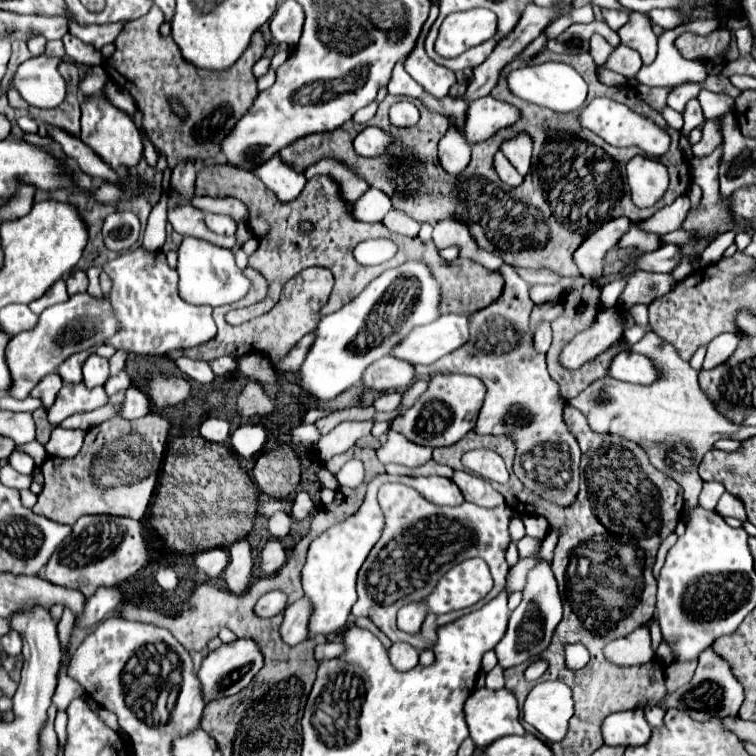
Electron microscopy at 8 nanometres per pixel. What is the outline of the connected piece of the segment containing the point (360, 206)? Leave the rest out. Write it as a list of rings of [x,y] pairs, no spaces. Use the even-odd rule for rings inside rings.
[[[370,188],[358,200],[352,202],[352,214],[360,222],[382,222],[386,212],[390,210],[390,198],[382,194],[382,190]]]

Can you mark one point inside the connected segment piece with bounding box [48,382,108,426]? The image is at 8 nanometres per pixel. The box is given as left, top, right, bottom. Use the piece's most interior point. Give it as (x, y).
(72, 398)

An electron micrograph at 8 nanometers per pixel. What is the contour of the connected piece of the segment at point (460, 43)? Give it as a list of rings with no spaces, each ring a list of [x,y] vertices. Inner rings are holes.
[[[466,10],[466,12],[450,14],[440,26],[440,34],[436,40],[436,52],[444,58],[454,58],[454,56],[460,56],[464,50],[490,40],[494,34],[496,34],[496,16],[492,12],[484,14],[484,10]]]

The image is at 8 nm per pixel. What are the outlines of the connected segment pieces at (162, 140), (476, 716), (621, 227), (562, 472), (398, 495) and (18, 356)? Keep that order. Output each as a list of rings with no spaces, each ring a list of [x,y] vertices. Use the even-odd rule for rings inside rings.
[[[152,6],[142,18],[126,22],[113,43],[116,52],[104,62],[104,70],[110,82],[134,96],[136,106],[144,112],[144,132],[154,142],[156,150],[162,150],[168,156],[168,166],[174,168],[178,160],[208,160],[220,152],[222,136],[234,128],[258,96],[252,66],[262,58],[266,42],[262,32],[256,30],[238,64],[232,64],[232,68],[222,72],[212,72],[184,60],[172,36],[160,36],[158,28],[162,22],[164,14],[158,6]],[[166,96],[176,96],[188,108],[188,120],[182,122],[174,116]]]
[[[476,688],[464,704],[464,714],[470,738],[478,748],[508,734],[524,734],[516,696],[506,688]]]
[[[614,218],[604,222],[596,232],[588,234],[584,242],[574,252],[574,262],[584,278],[594,280],[602,276],[602,260],[604,254],[618,244],[624,232],[628,232],[630,220],[628,218]]]
[[[506,264],[498,268],[498,272],[506,278],[500,298],[490,304],[490,308],[482,308],[470,318],[468,342],[446,354],[440,360],[440,366],[436,366],[436,372],[470,374],[480,378],[486,386],[486,398],[474,432],[512,436],[512,442],[516,444],[514,474],[520,478],[520,482],[542,500],[558,506],[570,506],[578,496],[578,462],[582,452],[562,422],[564,406],[570,404],[570,400],[560,396],[558,384],[550,378],[548,368],[542,362],[542,354],[538,354],[546,354],[552,344],[551,324],[540,324],[532,346],[528,334],[528,320],[534,308],[532,300],[528,298],[532,272],[520,268],[514,270]]]
[[[384,484],[378,492],[378,502],[386,526],[358,572],[358,602],[352,606],[354,616],[370,618],[392,642],[402,640],[396,632],[396,612],[400,606],[426,598],[436,588],[438,580],[466,558],[482,558],[490,566],[494,585],[484,600],[496,598],[498,592],[502,592],[508,574],[504,552],[510,542],[508,522],[512,514],[506,504],[492,510],[470,502],[442,508],[422,500],[414,488],[402,484]]]
[[[76,294],[68,302],[50,306],[40,314],[38,324],[32,330],[12,336],[6,344],[6,366],[10,370],[12,384],[6,390],[8,396],[24,400],[32,388],[50,372],[54,372],[70,354],[88,348],[90,344],[104,344],[104,338],[114,334],[116,320],[110,318],[110,302],[96,300],[92,296]]]

